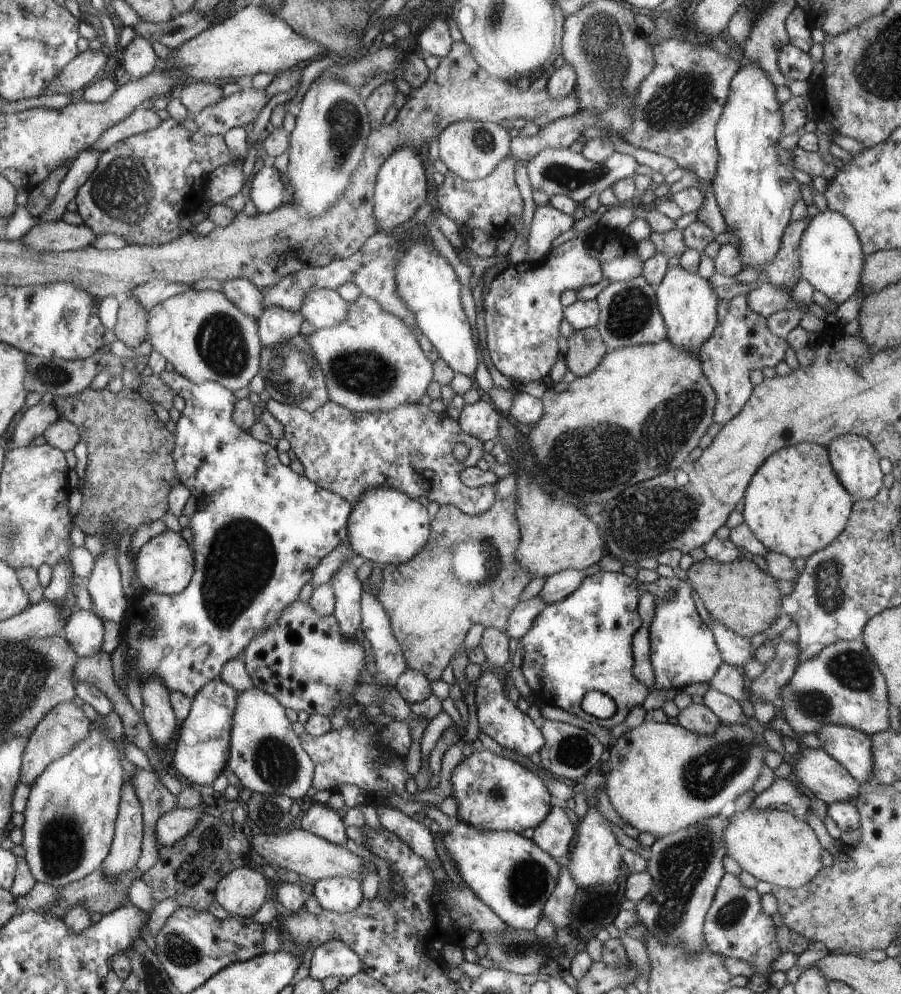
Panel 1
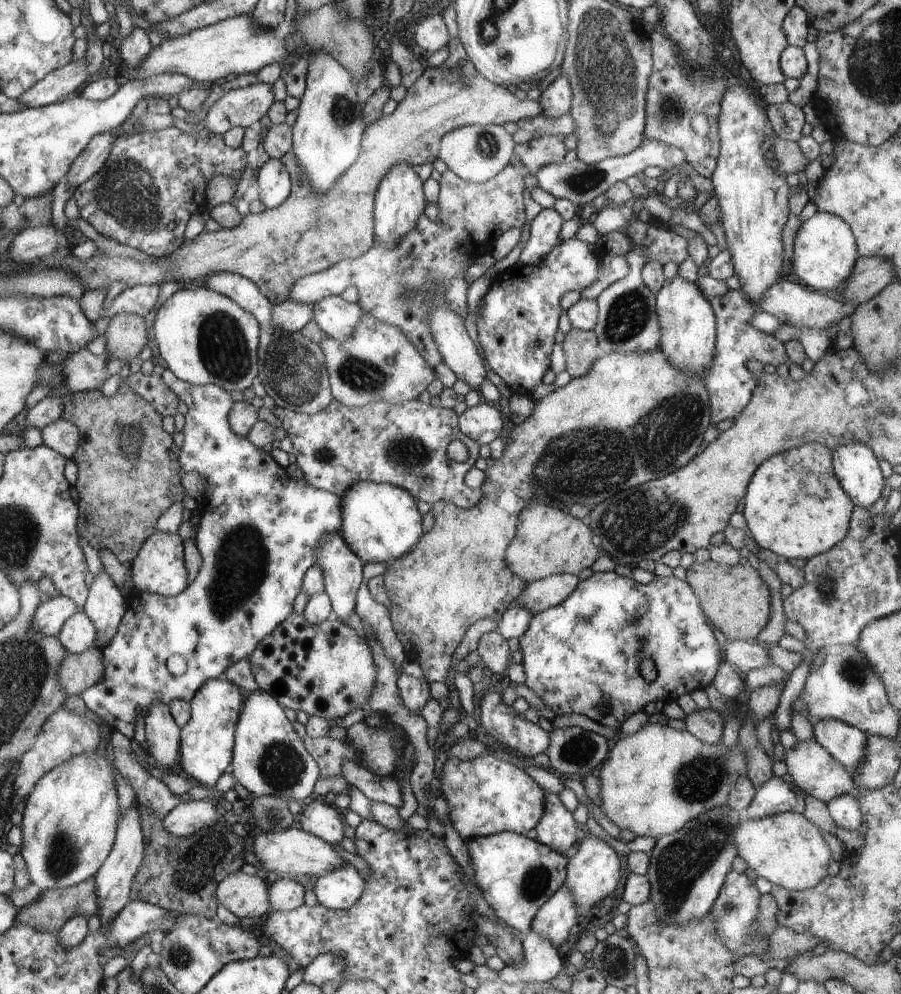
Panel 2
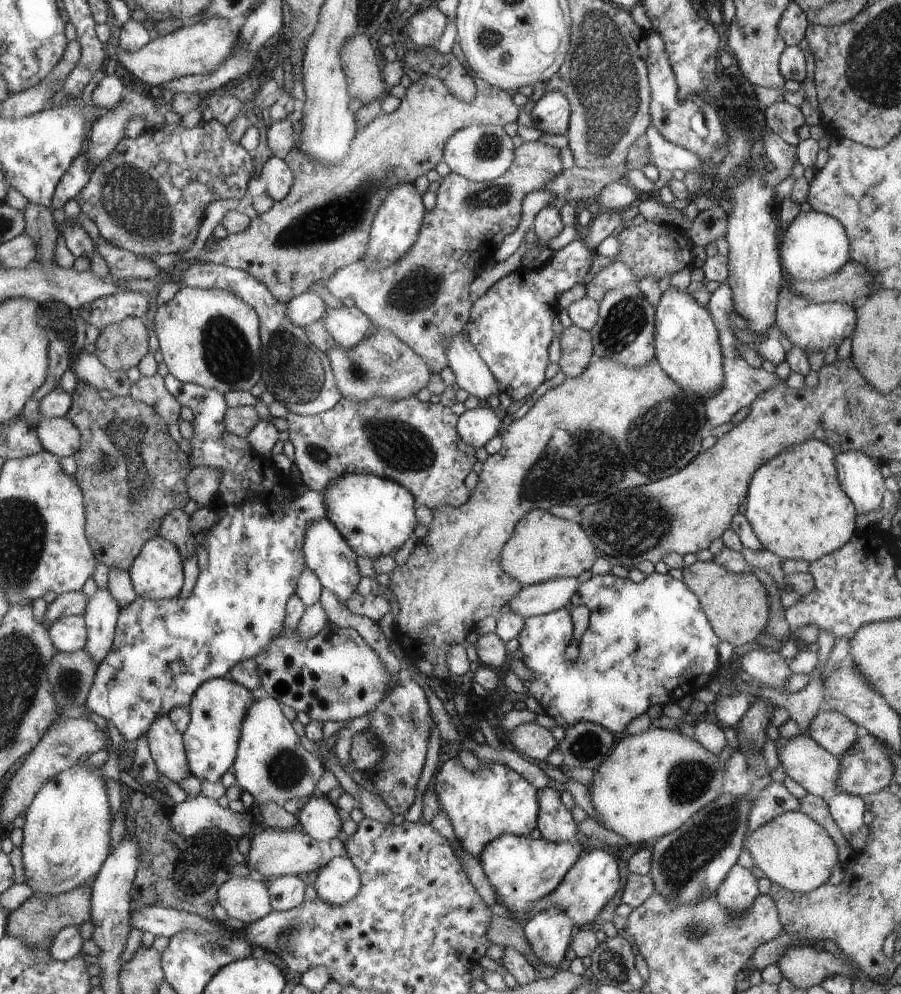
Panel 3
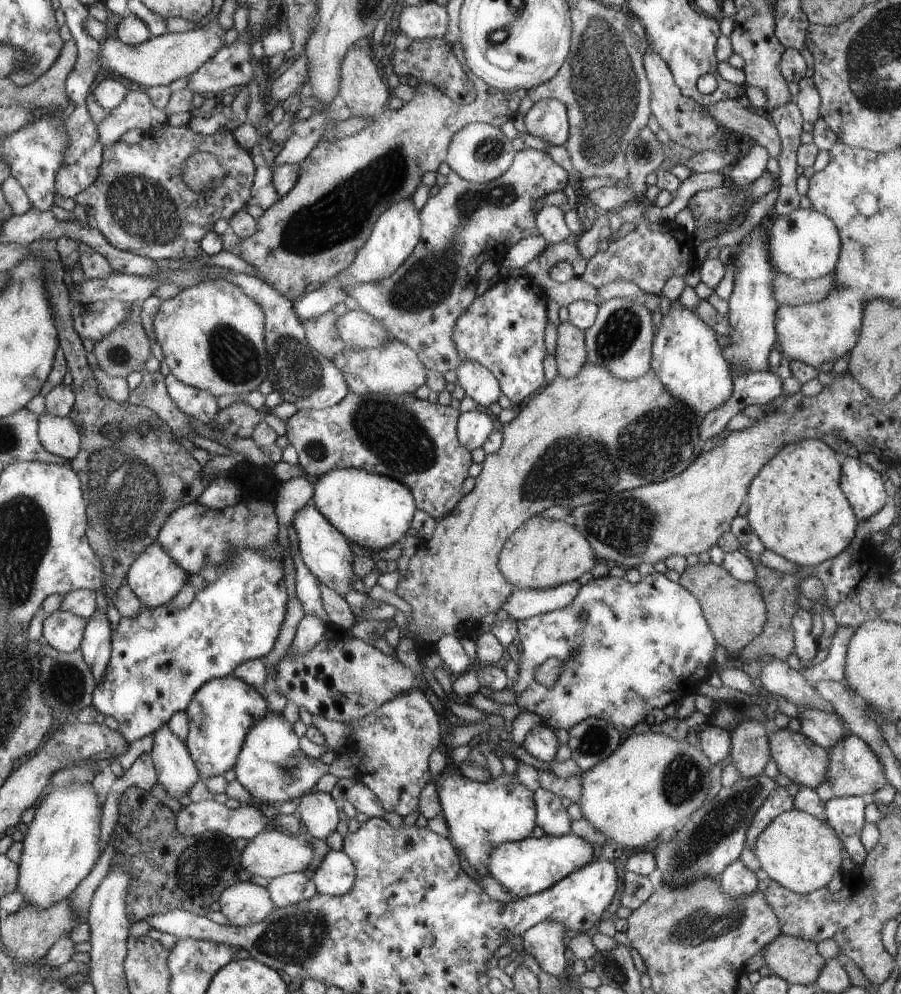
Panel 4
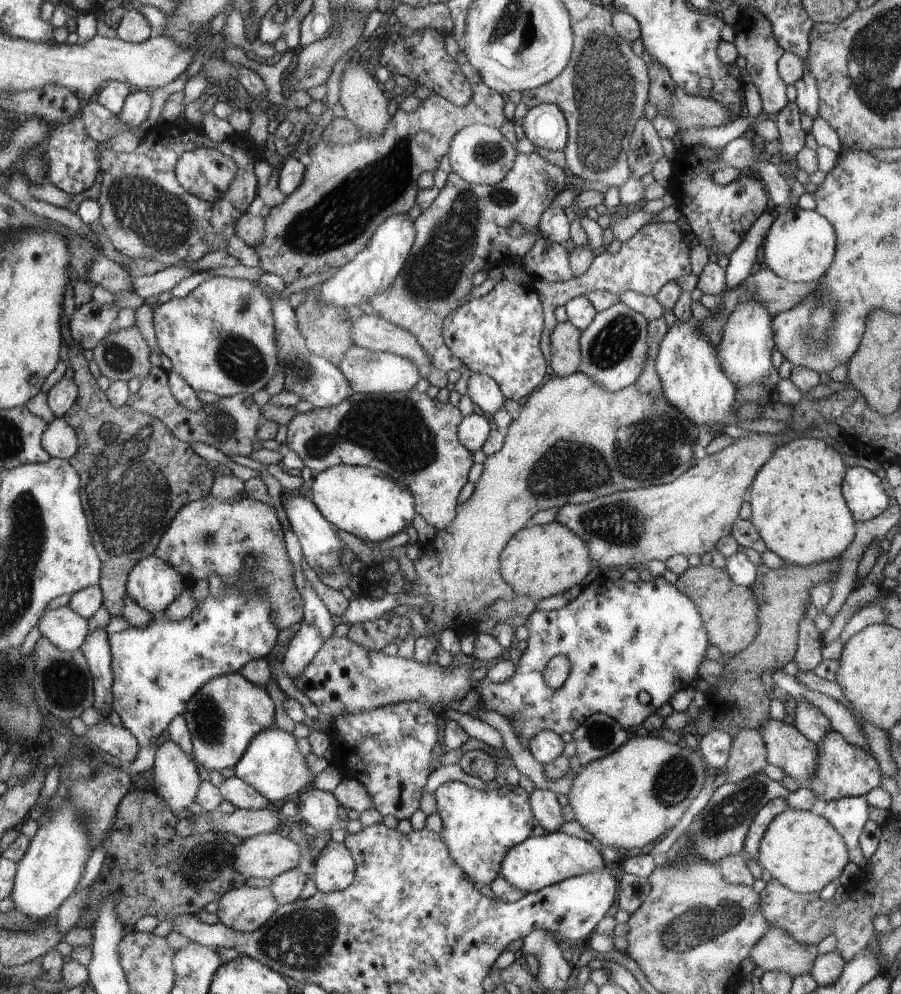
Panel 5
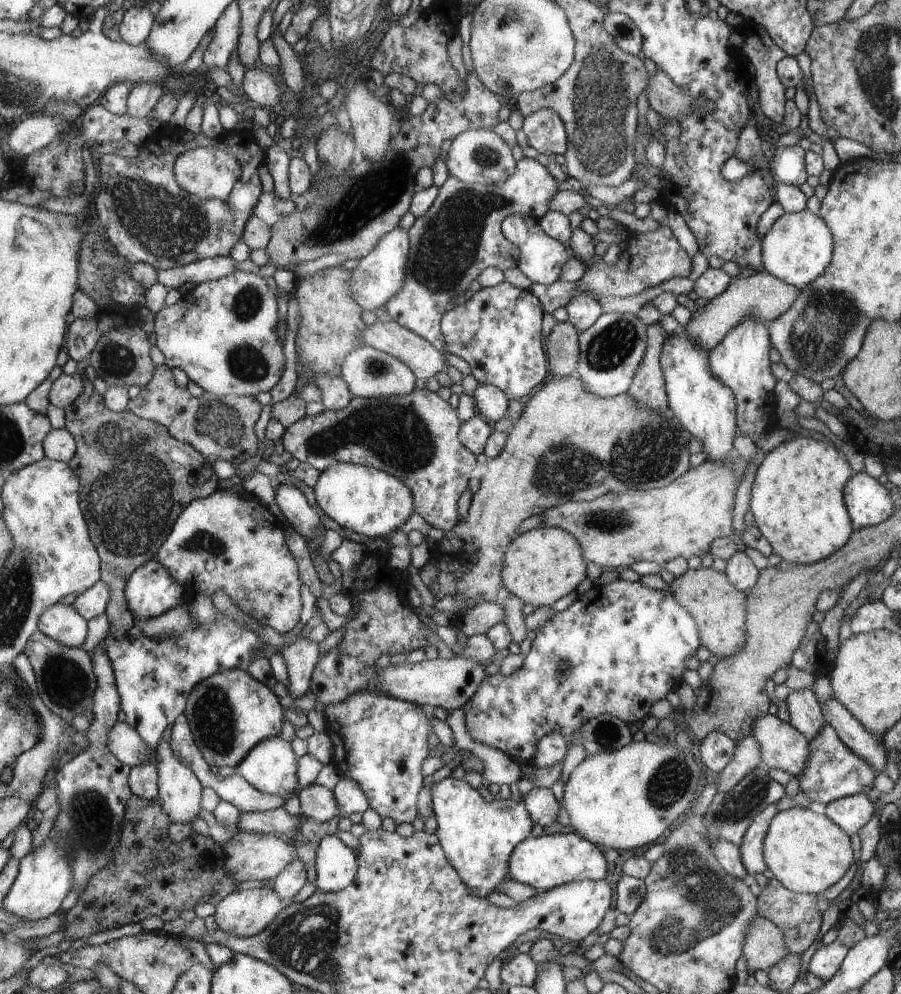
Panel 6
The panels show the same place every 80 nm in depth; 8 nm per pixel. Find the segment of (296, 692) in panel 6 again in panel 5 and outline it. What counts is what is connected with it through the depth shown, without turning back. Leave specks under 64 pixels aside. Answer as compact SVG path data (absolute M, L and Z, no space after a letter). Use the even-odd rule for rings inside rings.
M302 622L300 630L281 654L281 666L291 679L298 679L325 643L317 628Z

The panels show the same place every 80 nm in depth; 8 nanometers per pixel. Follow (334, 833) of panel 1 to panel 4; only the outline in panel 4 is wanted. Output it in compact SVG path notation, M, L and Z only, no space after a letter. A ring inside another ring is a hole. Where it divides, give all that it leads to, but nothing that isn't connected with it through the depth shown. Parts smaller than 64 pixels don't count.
M314 791L296 800L297 807L294 815L300 818L304 832L325 840L336 831L340 822L340 809L338 802L330 793Z

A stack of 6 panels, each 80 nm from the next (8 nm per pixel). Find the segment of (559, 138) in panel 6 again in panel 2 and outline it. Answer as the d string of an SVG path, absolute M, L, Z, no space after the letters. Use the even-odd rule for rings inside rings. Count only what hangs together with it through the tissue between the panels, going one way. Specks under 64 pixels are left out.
M559 75L537 100L541 106L540 116L562 118L571 113L573 89L566 75Z

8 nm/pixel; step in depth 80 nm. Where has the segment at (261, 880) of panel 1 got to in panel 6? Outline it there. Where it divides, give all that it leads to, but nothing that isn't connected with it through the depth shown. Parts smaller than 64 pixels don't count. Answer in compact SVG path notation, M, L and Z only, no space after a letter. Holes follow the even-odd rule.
M247 889L225 896L213 916L223 931L248 938L264 931L289 905L274 889Z

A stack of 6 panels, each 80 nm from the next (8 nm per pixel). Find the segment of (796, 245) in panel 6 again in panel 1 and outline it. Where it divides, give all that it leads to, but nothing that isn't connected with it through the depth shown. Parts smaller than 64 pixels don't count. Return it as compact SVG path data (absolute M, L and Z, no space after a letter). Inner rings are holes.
M826 210L811 217L798 245L801 278L824 293L838 306L860 289L865 256L862 243L850 221L836 211Z

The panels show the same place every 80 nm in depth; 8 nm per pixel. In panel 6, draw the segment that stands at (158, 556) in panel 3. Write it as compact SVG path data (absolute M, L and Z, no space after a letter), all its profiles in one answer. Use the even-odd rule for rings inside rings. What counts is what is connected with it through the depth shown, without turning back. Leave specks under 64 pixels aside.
M156 559L137 568L125 587L130 612L141 621L159 617L184 604L183 593L181 585Z

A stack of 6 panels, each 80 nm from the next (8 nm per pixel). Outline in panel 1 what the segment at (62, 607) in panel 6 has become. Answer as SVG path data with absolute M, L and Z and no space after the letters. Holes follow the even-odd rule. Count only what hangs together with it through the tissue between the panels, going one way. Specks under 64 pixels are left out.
M74 610L68 617L63 632L62 636L79 657L102 652L100 647L104 640L104 624L92 611Z

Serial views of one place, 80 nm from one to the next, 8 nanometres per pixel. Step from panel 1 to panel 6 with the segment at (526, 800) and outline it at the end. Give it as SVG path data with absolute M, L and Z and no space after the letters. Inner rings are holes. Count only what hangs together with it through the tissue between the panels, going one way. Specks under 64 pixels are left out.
M450 776L433 784L431 795L432 812L437 822L435 835L445 856L469 888L469 895L488 901L492 892L498 892L505 881L512 879L509 860L517 844L531 836L533 819L523 800L517 802L497 796L489 803L464 778Z

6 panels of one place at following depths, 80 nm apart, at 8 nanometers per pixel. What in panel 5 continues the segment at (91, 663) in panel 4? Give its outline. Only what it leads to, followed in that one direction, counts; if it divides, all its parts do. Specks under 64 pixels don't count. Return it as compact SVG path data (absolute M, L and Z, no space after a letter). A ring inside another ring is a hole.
M106 631L89 633L88 639L79 648L86 657L93 678L93 706L101 712L105 721L108 721L107 717L112 712L114 684L112 652L108 637Z

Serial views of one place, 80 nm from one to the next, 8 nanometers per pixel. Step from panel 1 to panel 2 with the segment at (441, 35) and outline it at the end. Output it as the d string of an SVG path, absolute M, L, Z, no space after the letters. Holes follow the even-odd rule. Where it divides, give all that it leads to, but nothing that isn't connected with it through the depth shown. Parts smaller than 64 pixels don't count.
M441 14L430 15L415 26L416 44L428 54L432 54L446 46L451 37L446 29L444 18Z

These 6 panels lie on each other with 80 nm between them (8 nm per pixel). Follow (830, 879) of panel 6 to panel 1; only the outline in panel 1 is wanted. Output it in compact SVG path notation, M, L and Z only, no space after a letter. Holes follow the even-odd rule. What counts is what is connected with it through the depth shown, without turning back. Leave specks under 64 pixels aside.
M749 806L743 812L729 810L728 820L723 834L727 856L732 857L758 881L764 880L779 887L797 889L808 884L823 869L824 850L805 818L776 809L758 811Z

